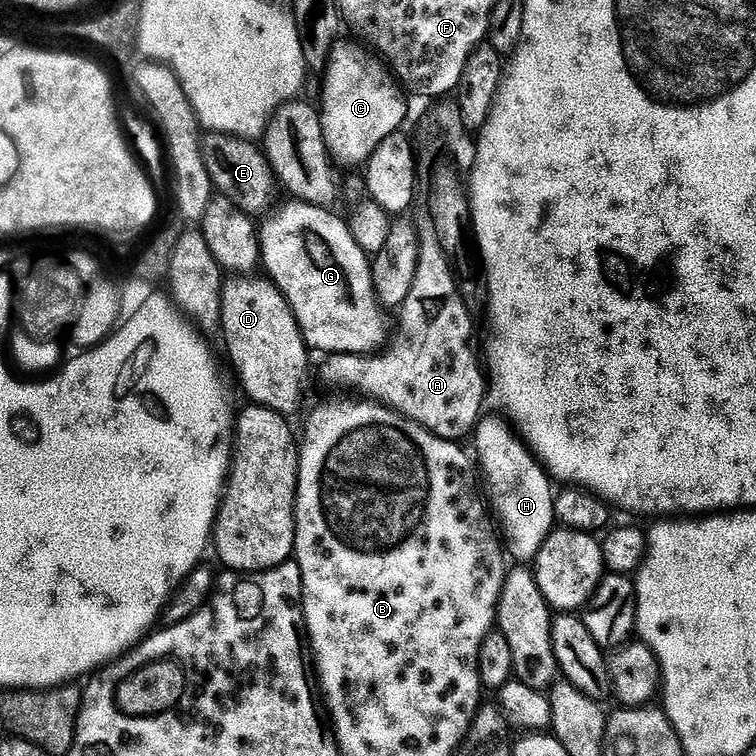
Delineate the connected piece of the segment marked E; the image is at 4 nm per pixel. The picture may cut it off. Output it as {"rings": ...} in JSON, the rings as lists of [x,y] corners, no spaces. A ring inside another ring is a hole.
{"rings":[[[208,132],[201,142],[201,156],[213,189],[228,196],[249,216],[256,218],[259,212],[267,213],[273,207],[272,195],[278,192],[278,181],[259,143],[245,140],[242,136],[227,136],[224,132]]]}

